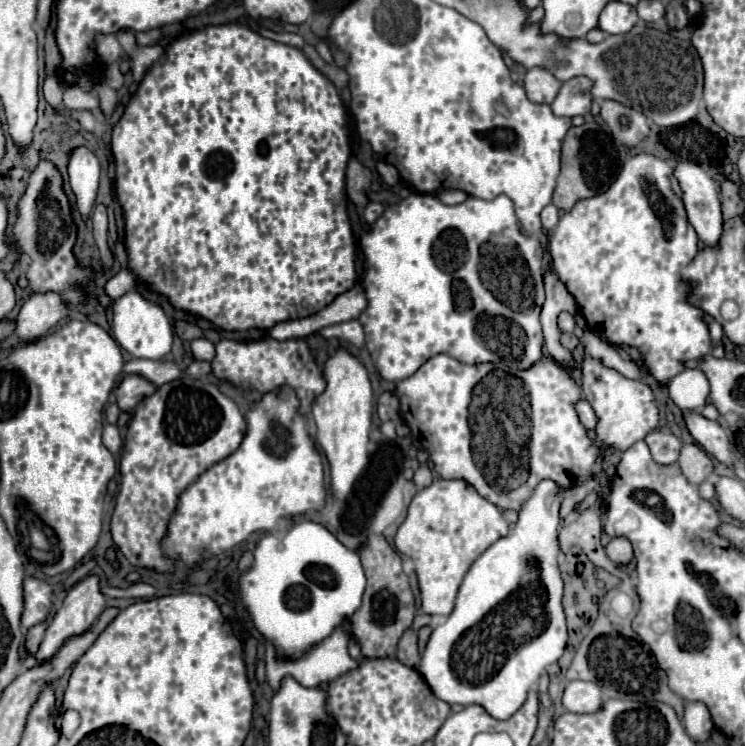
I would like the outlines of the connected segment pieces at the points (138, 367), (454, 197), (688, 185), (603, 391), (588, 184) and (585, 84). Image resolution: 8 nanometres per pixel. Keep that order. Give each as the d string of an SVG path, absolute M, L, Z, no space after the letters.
M132 358L122 368L124 374L138 374L146 378L154 386L162 386L166 382L172 382L180 376L180 368L174 362L162 362L162 360L140 360Z
M444 190L444 192L438 194L438 198L440 198L444 204L460 204L460 202L464 202L468 196L466 196L464 192L460 192L460 190Z
M680 162L674 176L684 192L682 200L688 220L696 228L700 242L704 246L718 246L724 230L724 218L716 182L694 162Z
M586 358L582 362L582 392L598 418L598 424L594 428L596 440L592 440L598 448L596 464L602 464L606 460L610 448L626 452L634 442L644 440L644 436L658 424L658 408L652 390L640 380L628 380L616 370L602 366L600 360Z
M594 120L582 126L572 126L562 144L562 170L554 192L554 206L558 210L570 210L578 200L604 192L620 172L618 148L612 136Z
M584 76L564 82L550 108L554 110L556 116L566 116L566 118L574 118L578 114L584 116L586 112L590 112L590 104L592 104L590 86L592 82Z

